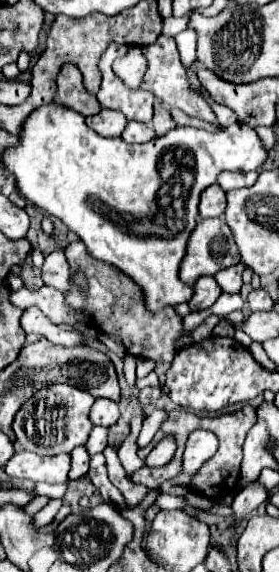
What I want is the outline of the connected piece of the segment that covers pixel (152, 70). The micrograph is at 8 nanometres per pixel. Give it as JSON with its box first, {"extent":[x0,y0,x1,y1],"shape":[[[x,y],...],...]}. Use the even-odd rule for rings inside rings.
{"extent":[140,37,216,123],"shape":[[[158,37],[154,43],[144,45],[142,47],[142,53],[148,59],[148,69],[146,69],[144,79],[142,79],[142,85],[140,85],[142,89],[154,93],[154,97],[162,99],[164,105],[168,105],[168,107],[176,107],[176,109],[182,109],[184,113],[188,113],[192,117],[198,117],[198,119],[216,123],[214,113],[208,107],[208,103],[188,87],[186,69],[184,69],[182,61],[180,61],[180,55],[178,55],[178,49],[176,49],[176,43],[174,43],[172,37]]]}

